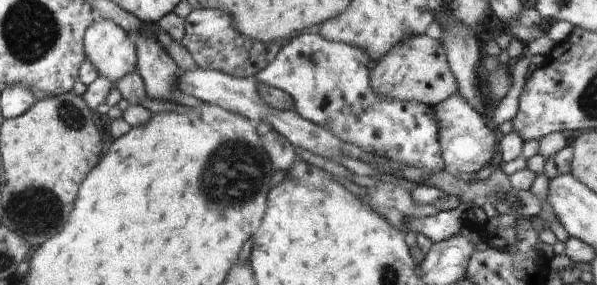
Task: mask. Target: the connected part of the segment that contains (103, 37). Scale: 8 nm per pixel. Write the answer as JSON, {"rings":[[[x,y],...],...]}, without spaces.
{"rings":[[[97,19],[83,37],[88,59],[114,85],[137,70],[137,51],[127,31],[113,21]]]}

